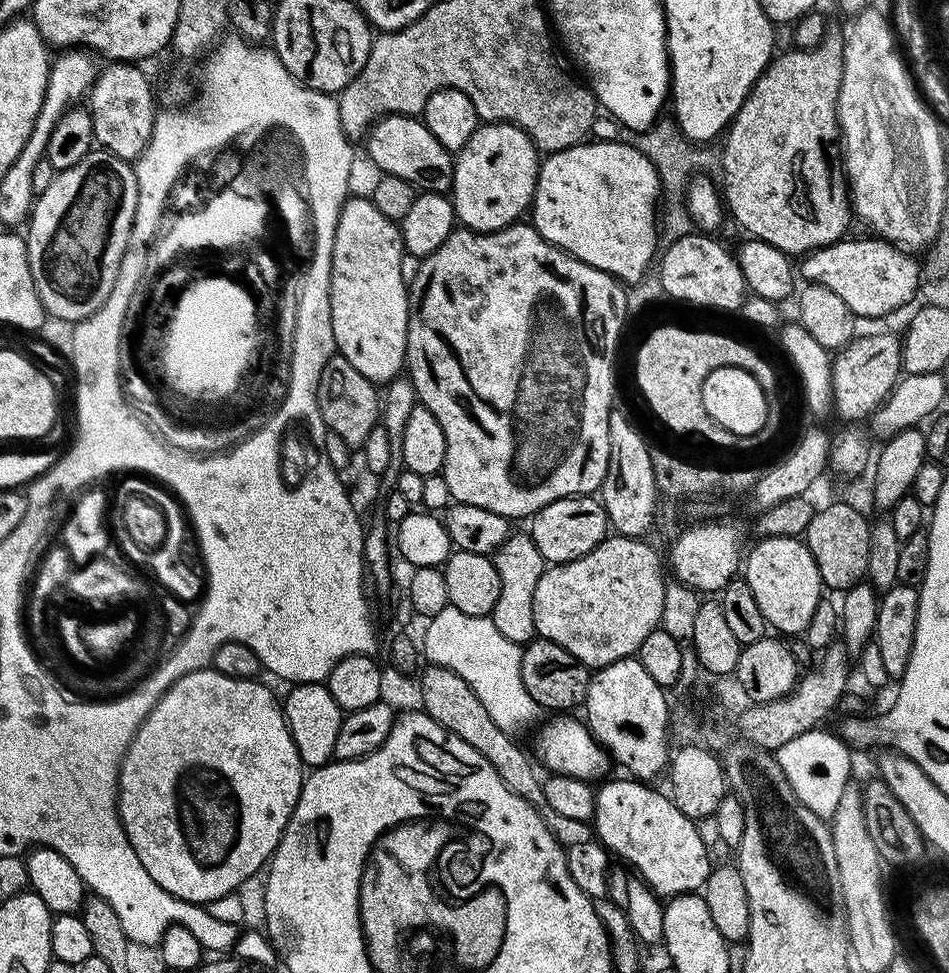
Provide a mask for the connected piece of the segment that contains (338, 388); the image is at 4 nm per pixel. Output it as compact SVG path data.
M337 354L330 358L330 362L326 362L322 378L318 378L316 397L325 429L338 434L338 438L342 438L342 442L346 442L349 448L363 449L370 430L374 430L381 423L382 396L377 385L358 374L358 370L354 370L354 366L350 366L344 356Z

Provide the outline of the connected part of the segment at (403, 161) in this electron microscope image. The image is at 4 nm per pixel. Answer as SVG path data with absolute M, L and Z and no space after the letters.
M386 116L384 119L377 120L367 133L367 144L369 158L381 168L379 171L383 175L402 178L406 182L410 182L412 187L420 192L447 193L451 189L453 153L444 148L442 142L438 142L438 138L434 138L434 134L430 134L423 119L415 116Z

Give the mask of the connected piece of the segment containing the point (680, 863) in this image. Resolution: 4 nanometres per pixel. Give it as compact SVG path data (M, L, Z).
M635 778L610 779L605 779L596 788L594 817L594 831L609 853L613 857L621 856L630 867L636 868L635 875L647 883L660 898L682 896L686 892L703 889L714 864L708 859L706 846L702 846L702 838L696 829L696 821L686 818L686 814L682 814L682 810L674 806L671 795L664 793L663 796L662 793L655 792L651 783L641 782Z

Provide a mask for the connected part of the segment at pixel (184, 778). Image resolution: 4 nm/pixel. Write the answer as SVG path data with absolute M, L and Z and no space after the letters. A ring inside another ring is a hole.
M211 667L199 668L196 672L178 678L178 682L174 682L170 690L162 694L154 710L150 710L150 714L136 732L136 737L132 739L132 745L124 755L124 761L120 764L118 807L120 821L130 838L130 846L134 846L134 854L138 854L138 862L146 866L150 878L154 878L154 882L158 882L162 890L166 890L177 900L207 906L224 895L235 893L246 878L271 861L272 854L290 822L292 811L300 797L306 766L301 762L298 750L294 746L294 738L290 734L288 723L284 720L281 701L278 696L276 700L275 694L266 685L260 683L259 679L226 678L226 674L215 671Z

